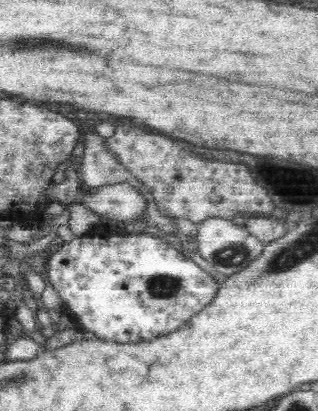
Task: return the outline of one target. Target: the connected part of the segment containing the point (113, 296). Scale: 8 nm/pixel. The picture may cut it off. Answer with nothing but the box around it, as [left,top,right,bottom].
[44,233,222,343]

